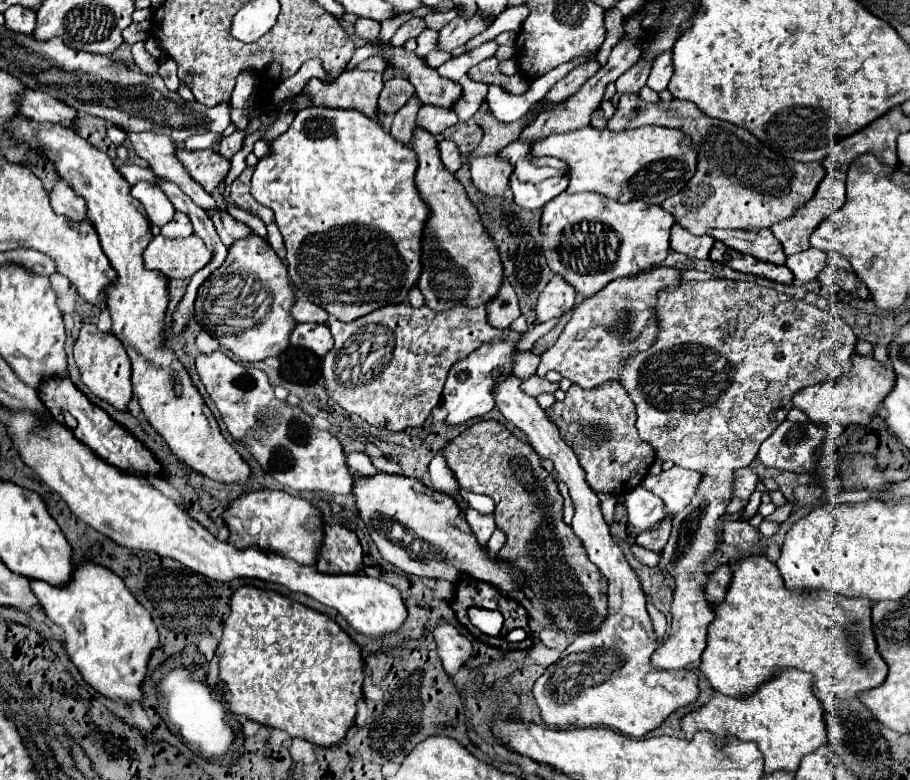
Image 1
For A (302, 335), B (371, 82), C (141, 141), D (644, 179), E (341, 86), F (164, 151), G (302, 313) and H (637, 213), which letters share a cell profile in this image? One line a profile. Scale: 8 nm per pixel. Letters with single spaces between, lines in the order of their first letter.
A
B E
C F
D
G
H

